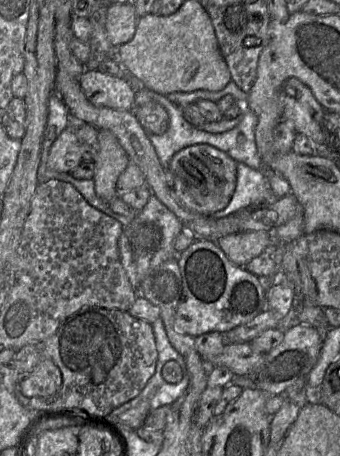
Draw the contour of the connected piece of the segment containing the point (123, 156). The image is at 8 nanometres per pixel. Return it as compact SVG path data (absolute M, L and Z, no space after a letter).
M99 130L93 180L96 194L104 202L109 203L119 196L117 180L129 162L126 152L115 135L109 130Z

